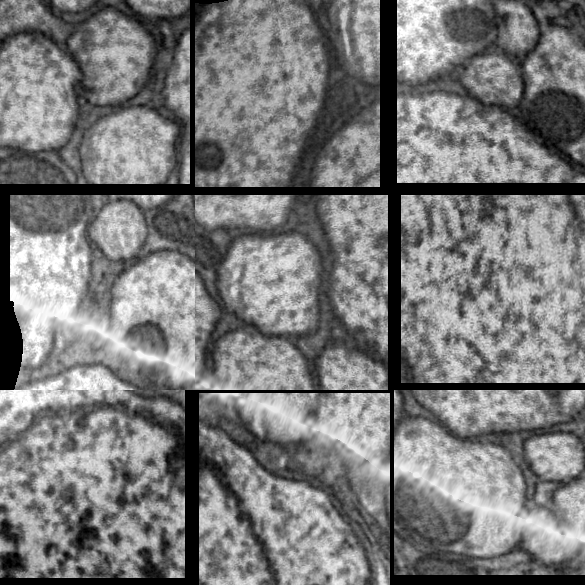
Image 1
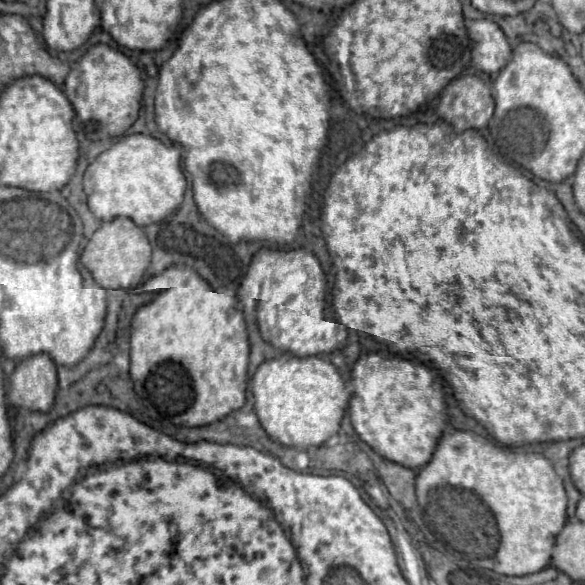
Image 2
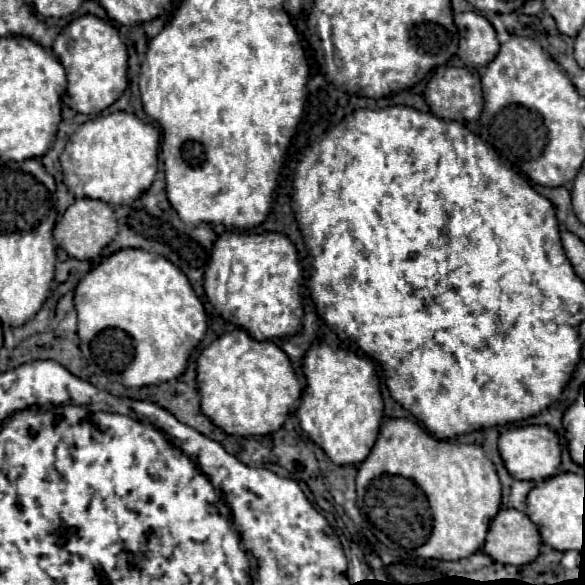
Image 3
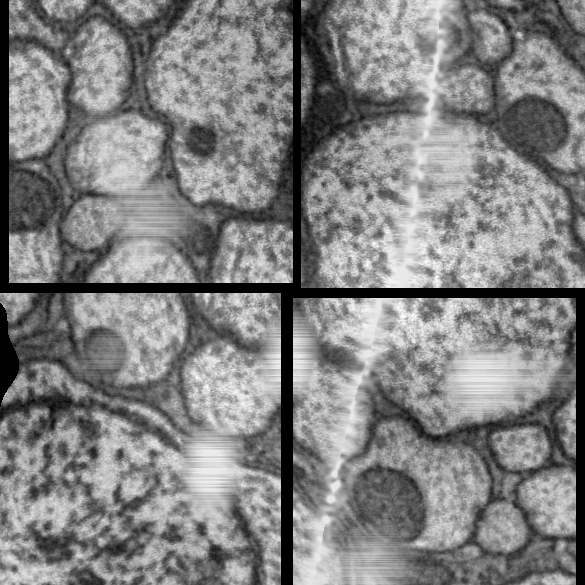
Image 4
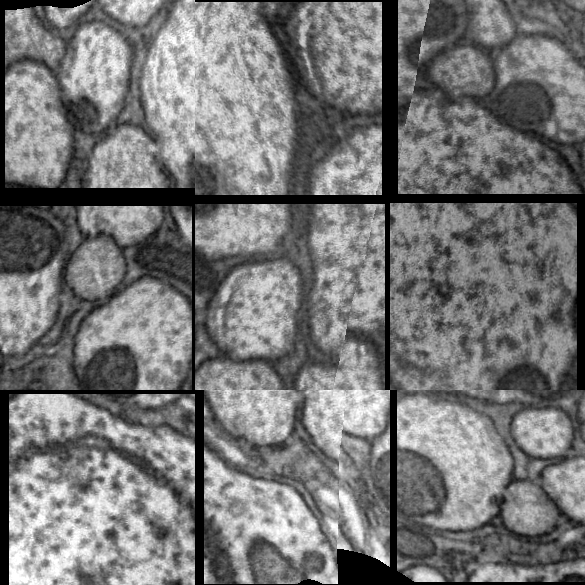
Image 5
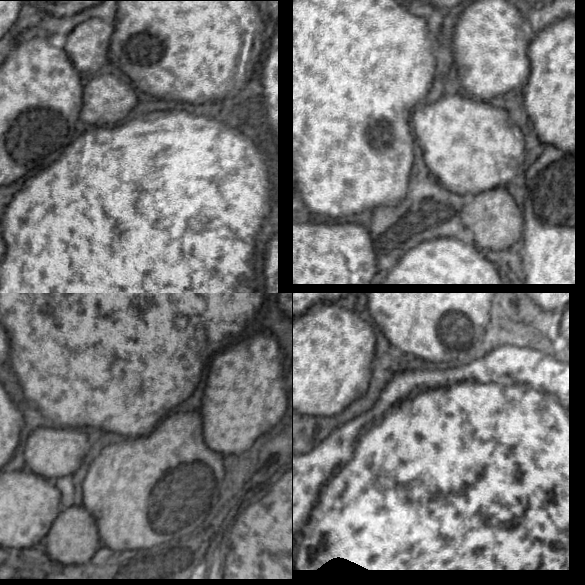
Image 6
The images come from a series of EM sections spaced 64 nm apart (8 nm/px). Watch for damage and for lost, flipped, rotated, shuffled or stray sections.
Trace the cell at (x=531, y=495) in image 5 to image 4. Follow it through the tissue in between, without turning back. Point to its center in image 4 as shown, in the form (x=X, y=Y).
(x=503, y=529)

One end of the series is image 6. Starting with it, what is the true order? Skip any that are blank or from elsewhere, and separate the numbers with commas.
6, 4, 3, 1, 2, 5

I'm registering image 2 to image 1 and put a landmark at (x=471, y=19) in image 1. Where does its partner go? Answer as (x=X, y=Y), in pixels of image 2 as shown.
(x=447, y=46)

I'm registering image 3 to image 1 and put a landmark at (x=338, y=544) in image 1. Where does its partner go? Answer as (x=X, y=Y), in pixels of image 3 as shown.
(x=311, y=534)

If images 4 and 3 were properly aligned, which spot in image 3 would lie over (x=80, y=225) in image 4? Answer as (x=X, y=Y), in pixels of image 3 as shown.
(x=74, y=231)

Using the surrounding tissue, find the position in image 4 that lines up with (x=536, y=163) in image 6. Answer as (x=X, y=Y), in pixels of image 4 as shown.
(x=51, y=173)

